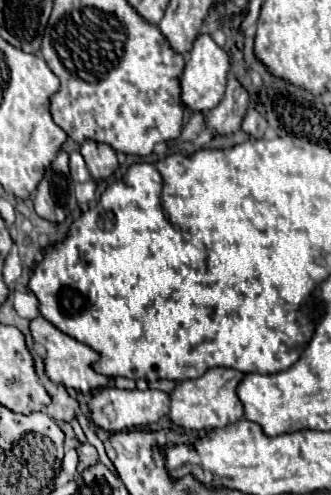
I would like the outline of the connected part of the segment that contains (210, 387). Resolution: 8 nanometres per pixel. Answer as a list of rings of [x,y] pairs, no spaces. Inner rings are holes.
[[[212,368],[196,380],[178,382],[170,396],[170,414],[174,426],[186,432],[206,432],[222,426],[230,426],[242,418],[242,404],[236,396],[236,386],[242,380],[242,372],[230,368]]]

